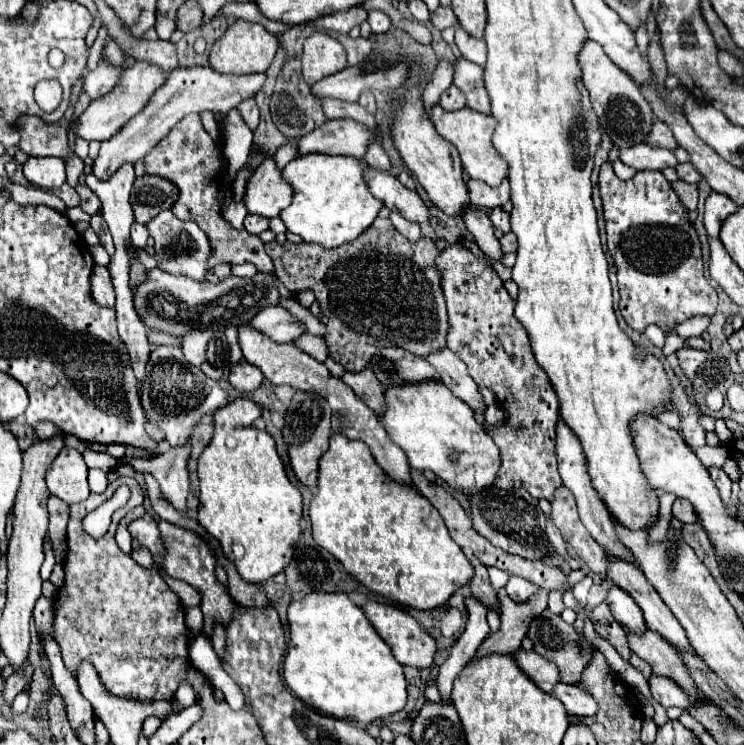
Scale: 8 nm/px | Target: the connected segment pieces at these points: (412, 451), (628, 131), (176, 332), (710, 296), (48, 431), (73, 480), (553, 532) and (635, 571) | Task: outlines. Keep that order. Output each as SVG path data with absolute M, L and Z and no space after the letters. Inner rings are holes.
M442 381L386 387L384 411L378 415L378 421L386 429L390 441L408 455L410 467L436 473L452 489L466 495L478 493L492 485L498 475L500 453L496 443L474 419L472 409L464 401L458 401Z
M588 39L582 45L578 53L578 65L582 69L582 79L590 93L594 113L598 115L598 123L616 145L610 151L610 159L614 161L618 157L618 147L628 147L628 145L646 141L646 135L650 133L650 127L652 127L652 109L642 97L640 87L630 79L626 71L618 69L618 65L610 61L610 57L604 53L604 49L598 43Z
M152 269L134 291L134 305L142 323L152 331L168 333L174 337L184 337L186 333L190 333L190 329L224 331L228 325L244 325L264 307L278 305L278 299L280 293L274 285L272 275L268 273L256 273L250 279L228 277L214 285L210 281L198 283L190 277Z
M604 163L600 169L600 197L604 205L608 251L618 267L620 313L628 327L642 333L644 327L650 323L666 329L694 315L714 315L718 307L718 295L704 279L698 235L688 221L686 209L682 207L680 199L676 197L664 175L660 171L638 171L634 179L622 181L612 171L612 165Z
M44 421L44 423L36 425L36 435L38 435L38 439L52 439L54 435L60 435L60 431L58 431L58 427L54 423Z
M62 449L46 475L46 483L50 493L66 503L84 501L90 495L90 487L82 453L76 449Z
M551 519L547 520L545 533L553 545L556 553L560 555L567 555L566 543L559 531Z
M606 555L606 577L628 595L632 595L644 613L646 625L650 625L652 631L658 631L664 639L680 649L692 649L680 623L674 619L670 609L662 603L654 587L634 563Z

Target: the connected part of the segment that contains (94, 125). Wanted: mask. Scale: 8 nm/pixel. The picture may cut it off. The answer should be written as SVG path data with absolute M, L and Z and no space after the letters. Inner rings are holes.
M136 61L134 65L130 65L126 69L126 73L122 73L120 79L122 81L118 81L116 87L108 95L104 95L98 101L92 101L80 117L70 119L68 129L72 129L76 137L82 137L86 141L106 141L112 135L116 135L122 129L122 125L126 125L126 121L130 121L130 117L134 117L136 113L140 113L144 109L146 101L150 101L154 91L166 81L166 75L158 65L152 65L146 61Z

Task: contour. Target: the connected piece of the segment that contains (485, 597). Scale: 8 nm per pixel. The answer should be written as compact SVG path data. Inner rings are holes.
M468 555L468 561L470 561L470 565L474 567L474 577L472 577L470 583L468 583L468 587L472 589L472 595L478 597L480 601L484 601L488 607L496 607L496 609L500 609L496 591L492 589L490 581L488 581L486 565L482 565L482 563L478 561L478 557L474 557L474 555Z

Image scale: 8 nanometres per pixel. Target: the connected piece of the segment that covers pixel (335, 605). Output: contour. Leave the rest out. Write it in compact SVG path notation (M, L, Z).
M308 593L300 601L288 605L290 641L284 659L284 681L288 689L308 707L330 715L340 721L352 723L372 723L376 719L388 717L406 705L406 679L402 665L392 657L390 647L378 637L370 621L364 617L362 609L354 605L344 593Z

